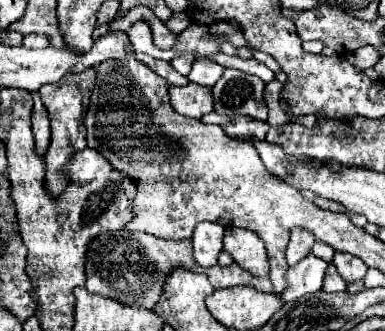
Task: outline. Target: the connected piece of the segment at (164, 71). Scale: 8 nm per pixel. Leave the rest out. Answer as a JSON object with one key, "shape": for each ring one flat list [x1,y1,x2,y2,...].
{"shape":[[135,54,135,58,143,64,147,64,153,72,157,72,161,78,165,78,169,84,173,86,185,86,189,80,185,76,181,76,169,62,163,62,163,60,157,60,157,58,151,58,149,54]]}

